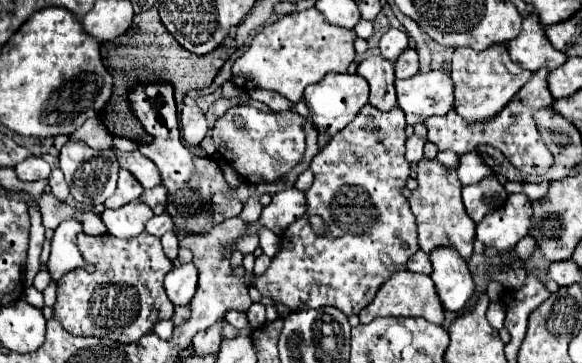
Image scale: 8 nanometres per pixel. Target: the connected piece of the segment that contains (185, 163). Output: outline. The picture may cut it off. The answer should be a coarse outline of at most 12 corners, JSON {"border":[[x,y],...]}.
{"border":[[140,85],[132,109],[154,137],[138,145],[168,191],[166,213],[190,235],[216,221],[228,193],[218,163],[178,131],[172,87]]}

